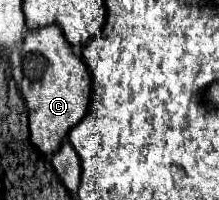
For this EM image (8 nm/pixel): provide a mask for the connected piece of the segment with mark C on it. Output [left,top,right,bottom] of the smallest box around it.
[21,26,93,154]

